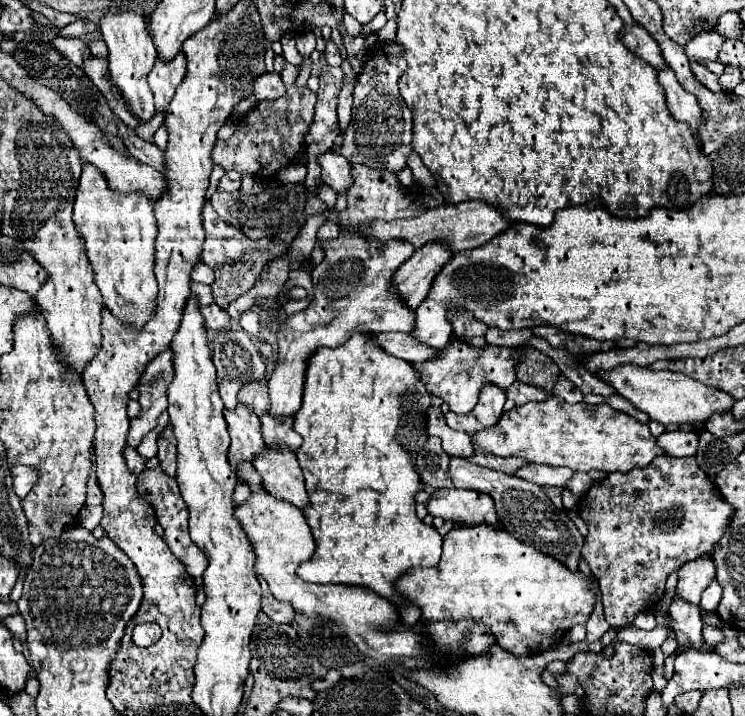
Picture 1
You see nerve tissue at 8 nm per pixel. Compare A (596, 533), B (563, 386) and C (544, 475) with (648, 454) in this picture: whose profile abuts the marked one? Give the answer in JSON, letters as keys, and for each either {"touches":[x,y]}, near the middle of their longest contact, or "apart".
{"A":{"touches":[636,467]},"B":{"touches":[566,401]},"C":{"touches":[553,465]}}

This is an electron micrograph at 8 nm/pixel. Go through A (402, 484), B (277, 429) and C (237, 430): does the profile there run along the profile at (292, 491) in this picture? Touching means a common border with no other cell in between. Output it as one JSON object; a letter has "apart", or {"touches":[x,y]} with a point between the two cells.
{"A":{"touches":[303,480]},"B":{"touches":[281,447]},"C":{"touches":[259,455]}}

